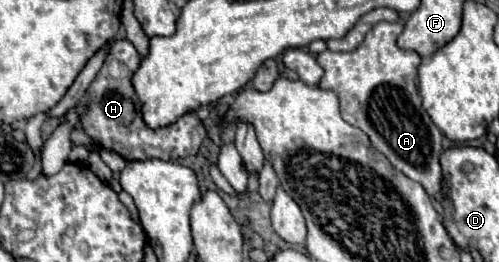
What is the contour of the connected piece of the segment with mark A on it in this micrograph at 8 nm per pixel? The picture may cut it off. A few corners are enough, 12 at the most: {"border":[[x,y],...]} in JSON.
{"border":[[378,22],[324,50],[342,118],[442,200],[442,132],[422,110],[420,56]]}

